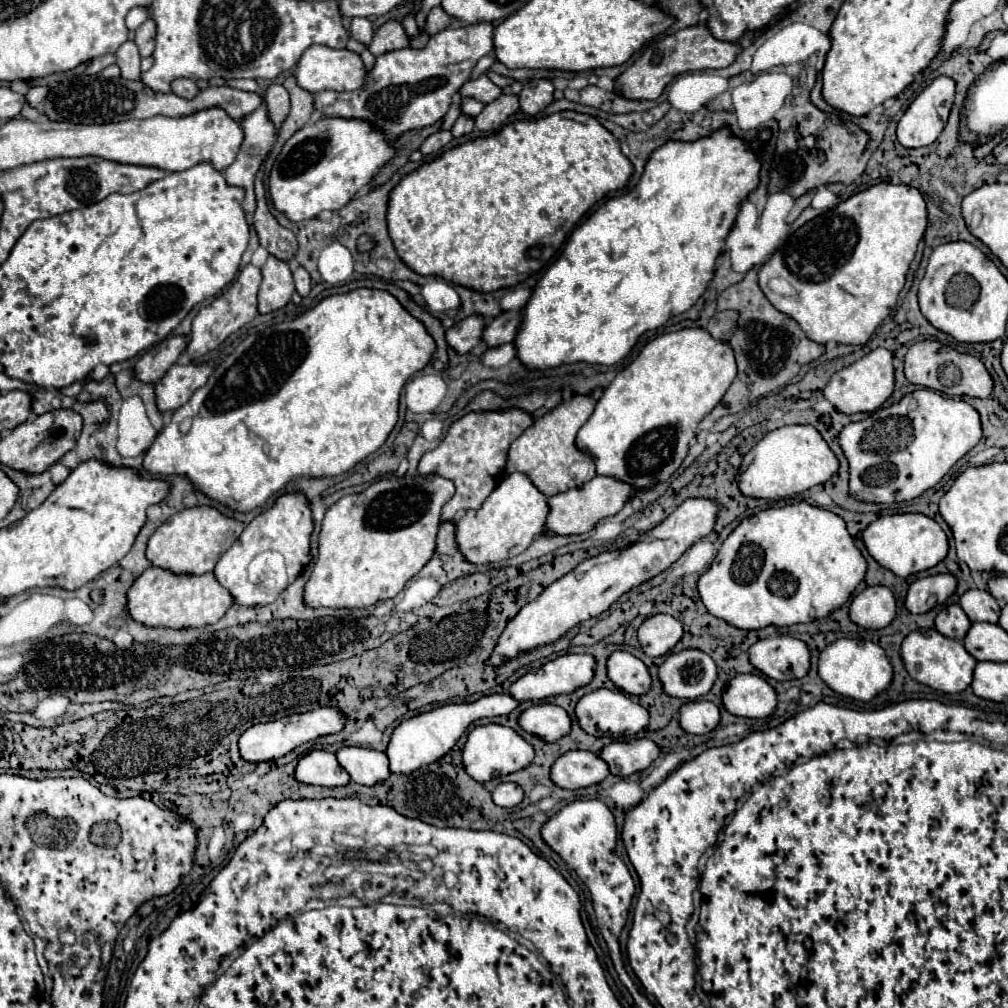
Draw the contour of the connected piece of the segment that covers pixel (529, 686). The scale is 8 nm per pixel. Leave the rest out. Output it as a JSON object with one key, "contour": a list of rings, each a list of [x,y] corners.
{"contour":[[[563,654],[537,670],[529,670],[509,686],[515,700],[543,700],[557,694],[571,694],[593,678],[595,660],[589,654]]]}

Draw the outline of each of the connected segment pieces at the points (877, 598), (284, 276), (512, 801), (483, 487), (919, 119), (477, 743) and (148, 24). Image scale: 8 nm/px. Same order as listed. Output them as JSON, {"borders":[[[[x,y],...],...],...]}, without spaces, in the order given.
{"borders":[[[[869,586],[859,592],[851,606],[849,618],[861,628],[879,630],[895,618],[895,596],[885,586]]],[[[269,254],[261,272],[263,272],[263,282],[259,288],[259,312],[267,314],[283,308],[291,300],[295,284],[291,278],[289,264],[285,260],[275,258],[273,254]]],[[[501,782],[501,784],[495,786],[491,796],[493,796],[493,802],[497,806],[513,808],[513,806],[517,806],[523,800],[523,790],[521,790],[521,786],[517,786],[513,782]]],[[[509,408],[509,410],[501,410],[501,412],[469,412],[465,414],[463,418],[455,420],[451,424],[451,428],[447,430],[443,442],[435,448],[435,450],[429,450],[421,462],[419,462],[419,474],[441,474],[445,478],[451,478],[455,482],[455,494],[453,494],[453,500],[449,500],[443,508],[443,516],[441,520],[453,520],[455,514],[459,510],[477,510],[481,508],[481,504],[487,500],[487,496],[493,492],[493,488],[499,484],[499,480],[505,476],[505,466],[507,466],[507,452],[509,452],[509,446],[511,442],[525,430],[529,428],[529,424],[533,424],[533,416],[521,408]]],[[[939,76],[935,78],[915,100],[913,104],[907,108],[907,112],[903,114],[903,118],[897,124],[897,140],[905,146],[905,148],[921,148],[921,146],[929,146],[933,144],[939,134],[943,132],[951,106],[955,100],[955,80],[949,76]]],[[[485,724],[485,726],[475,726],[465,742],[463,748],[463,766],[465,772],[477,780],[477,782],[489,782],[493,778],[517,772],[531,764],[533,760],[533,746],[527,744],[515,730],[501,726],[501,724]]],[[[147,18],[135,32],[135,44],[139,46],[141,56],[151,56],[155,48],[155,20]]]]}

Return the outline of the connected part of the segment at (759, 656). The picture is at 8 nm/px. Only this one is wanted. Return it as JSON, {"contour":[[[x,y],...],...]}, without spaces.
{"contour":[[[773,636],[749,648],[749,662],[773,680],[803,678],[809,670],[809,650],[805,642],[791,636]]]}

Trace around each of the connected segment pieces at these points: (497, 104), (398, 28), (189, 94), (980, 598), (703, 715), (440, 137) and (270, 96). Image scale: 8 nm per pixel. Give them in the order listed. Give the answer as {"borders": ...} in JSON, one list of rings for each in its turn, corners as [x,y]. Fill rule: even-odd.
{"borders":[[[[501,94],[497,100],[489,102],[479,116],[475,116],[475,126],[483,132],[495,132],[519,110],[519,98],[511,94]]],[[[389,20],[385,22],[373,36],[373,42],[369,44],[369,50],[379,56],[391,50],[399,50],[399,48],[407,48],[411,46],[411,36],[405,32],[403,24],[397,20]]],[[[175,78],[175,80],[171,82],[171,90],[173,90],[177,96],[183,96],[183,98],[193,98],[193,96],[199,92],[199,88],[195,86],[195,82],[189,80],[189,78]]],[[[967,590],[959,600],[963,612],[969,616],[971,622],[991,622],[997,624],[1001,606],[987,590]]],[[[687,702],[679,710],[679,724],[689,734],[707,734],[719,724],[719,708],[713,702]]],[[[439,130],[439,132],[435,132],[435,134],[431,134],[429,138],[425,138],[425,142],[421,144],[421,154],[423,156],[427,156],[427,154],[435,154],[435,152],[439,152],[445,144],[449,144],[453,140],[453,134],[451,134],[451,130]]],[[[269,84],[267,92],[265,92],[265,104],[267,104],[267,116],[273,122],[273,126],[279,130],[281,124],[285,122],[287,114],[289,114],[289,92],[285,90],[283,84]]]]}

